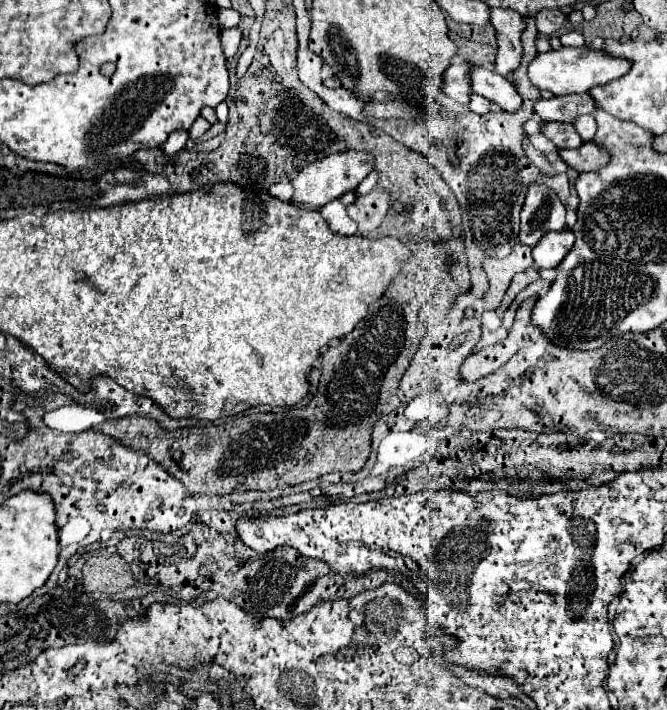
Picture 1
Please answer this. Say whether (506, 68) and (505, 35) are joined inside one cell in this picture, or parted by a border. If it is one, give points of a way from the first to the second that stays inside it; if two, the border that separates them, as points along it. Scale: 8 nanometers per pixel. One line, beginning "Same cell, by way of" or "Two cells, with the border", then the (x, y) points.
Same cell, by way of (505, 52)

